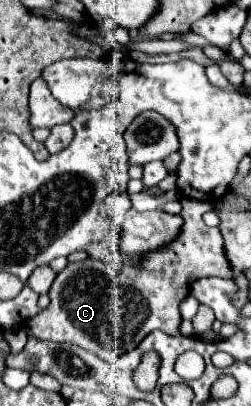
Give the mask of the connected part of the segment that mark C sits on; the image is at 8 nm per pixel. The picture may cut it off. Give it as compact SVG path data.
M182 199L182 217L184 225L174 243L170 243L166 249L160 249L158 253L150 253L150 257L136 257L140 261L140 267L114 267L114 265L102 265L100 261L86 259L80 263L68 263L68 267L56 275L52 287L50 287L50 305L36 317L22 323L24 331L34 337L42 337L48 341L66 341L74 343L100 359L114 359L120 357L132 349L136 349L150 331L162 329L170 335L180 335L180 311L178 305L186 297L190 283L202 277L222 277L234 281L234 271L230 261L226 259L224 251L224 237L218 227L208 227L202 221L204 211L210 211L212 205L198 199Z

